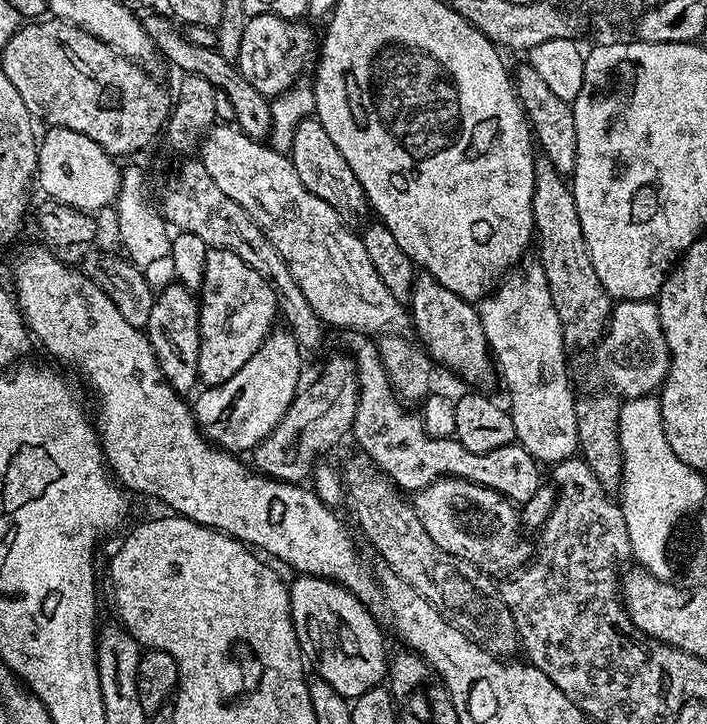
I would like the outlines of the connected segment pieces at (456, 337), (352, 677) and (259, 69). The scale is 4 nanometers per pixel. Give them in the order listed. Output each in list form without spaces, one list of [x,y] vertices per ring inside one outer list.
[[[428,272],[415,275],[412,283],[411,298],[408,301],[413,327],[417,328],[421,343],[435,363],[449,366],[476,388],[490,385],[496,380],[496,368],[492,361],[491,348],[482,328],[477,307],[442,286]]]
[[[303,574],[291,581],[288,597],[292,607],[292,621],[296,627],[296,637],[300,651],[304,653],[307,663],[316,667],[315,675],[330,682],[338,694],[355,698],[370,688],[375,688],[385,679],[390,663],[389,653],[384,653],[384,636],[380,633],[381,625],[353,592],[336,584],[332,580],[323,580],[320,576]]]
[[[270,13],[249,16],[242,34],[238,67],[242,78],[262,95],[269,98],[281,96],[295,85],[301,73],[313,67],[318,56],[318,36],[312,33],[310,25],[304,23],[303,19],[287,20]]]

